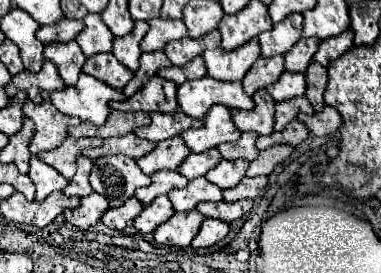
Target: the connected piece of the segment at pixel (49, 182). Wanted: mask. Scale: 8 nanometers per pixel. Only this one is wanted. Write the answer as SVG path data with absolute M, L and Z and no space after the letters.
M32 156L32 160L30 160L30 172L28 172L28 176L32 178L32 182L36 186L36 200L38 202L42 202L52 192L64 190L68 186L68 180L64 176L60 176L54 168L48 168L36 156Z

